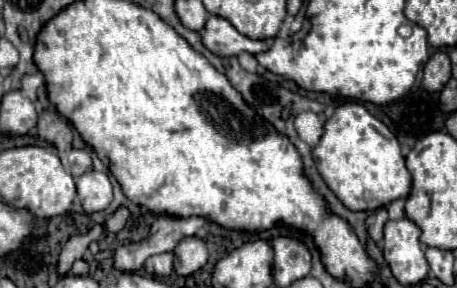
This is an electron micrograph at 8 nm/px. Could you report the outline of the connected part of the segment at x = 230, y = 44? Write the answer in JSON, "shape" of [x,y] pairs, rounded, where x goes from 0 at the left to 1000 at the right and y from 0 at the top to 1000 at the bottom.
{"shape":[[[457,56],[449,83],[444,153],[475,194],[519,194],[527,181],[567,188],[589,167],[589,139],[554,139],[523,118],[501,69],[484,56]]]}

